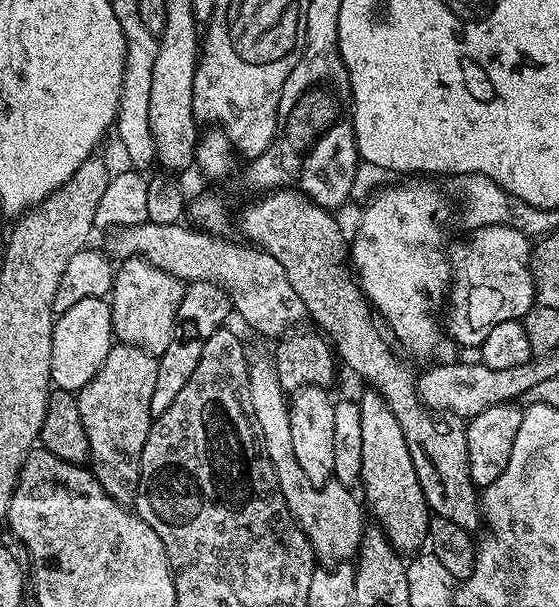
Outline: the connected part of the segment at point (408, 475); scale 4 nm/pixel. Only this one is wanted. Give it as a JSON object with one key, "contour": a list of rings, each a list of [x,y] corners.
{"contour":[[[371,388],[363,389],[357,404],[360,408],[364,456],[360,482],[363,487],[366,485],[365,505],[369,513],[370,510],[374,513],[373,521],[382,527],[386,539],[394,545],[394,549],[406,556],[413,555],[427,545],[432,511],[426,505],[424,492],[418,483],[416,468],[412,464],[412,456],[400,428],[400,420],[392,416],[392,408],[388,408],[381,395]]]}

